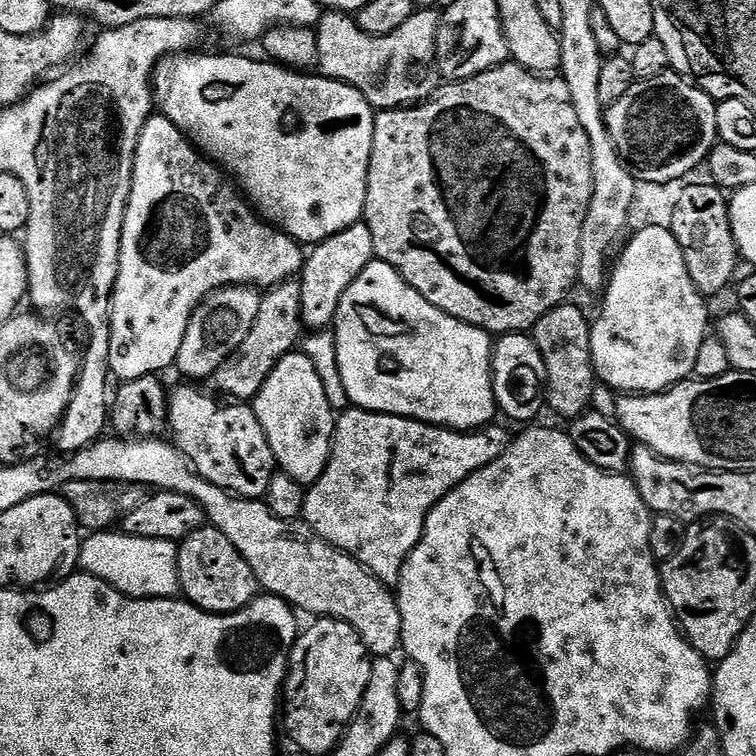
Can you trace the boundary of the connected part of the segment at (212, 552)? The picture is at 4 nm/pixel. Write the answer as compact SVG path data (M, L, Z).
M205 526L194 530L185 540L179 541L176 550L178 578L183 599L200 608L203 612L212 612L215 616L225 616L242 610L256 599L258 585L254 570L242 558L240 551L222 534L222 530Z

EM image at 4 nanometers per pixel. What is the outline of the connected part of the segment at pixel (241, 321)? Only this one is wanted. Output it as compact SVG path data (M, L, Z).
M251 286L235 288L217 288L211 292L194 310L190 318L190 326L186 326L186 334L182 338L182 346L178 350L175 371L180 371L184 378L192 382L207 381L242 346L242 338L250 334L250 326L254 326L254 318L258 318L258 306L261 293Z

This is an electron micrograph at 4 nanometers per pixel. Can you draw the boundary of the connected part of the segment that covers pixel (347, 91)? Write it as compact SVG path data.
M177 54L162 60L156 67L154 96L158 101L159 111L167 120L174 122L174 126L178 126L181 134L187 136L203 155L235 181L239 191L258 209L259 215L267 223L275 226L281 232L287 232L304 246L315 246L320 241L361 223L366 202L366 182L368 181L368 167L370 166L370 154L374 142L374 122L376 121L376 112L367 98L357 88L344 83L343 80L331 80L319 74L308 76L312 74L282 68L275 62L265 62L263 59L260 59L261 61L251 60L248 56L196 55Z

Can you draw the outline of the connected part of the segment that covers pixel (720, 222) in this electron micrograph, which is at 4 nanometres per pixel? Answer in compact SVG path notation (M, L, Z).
M695 182L687 186L675 207L671 230L674 238L678 238L678 246L682 246L686 270L690 270L694 286L705 298L712 298L715 292L729 287L736 269L738 253L728 213L729 203L729 197L716 184Z

